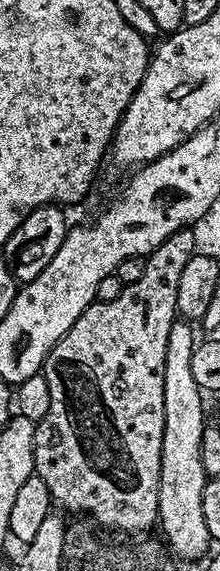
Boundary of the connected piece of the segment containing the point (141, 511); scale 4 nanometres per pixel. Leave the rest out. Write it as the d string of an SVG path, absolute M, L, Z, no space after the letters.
M184 232L172 233L163 244L148 254L145 269L141 278L131 285L122 288L121 293L110 301L96 300L75 319L71 331L55 343L55 347L47 355L43 366L43 375L47 379L47 387L51 387L51 407L45 418L36 426L33 435L33 467L36 476L43 479L50 498L57 501L69 512L69 515L84 515L93 518L102 530L118 529L121 533L144 534L144 529L154 527L158 520L157 492L159 491L159 471L161 470L161 452L163 451L163 435L165 434L165 408L163 407L163 375L165 374L165 356L167 355L167 339L178 312L176 291L179 277L190 259L195 254L193 238Z

